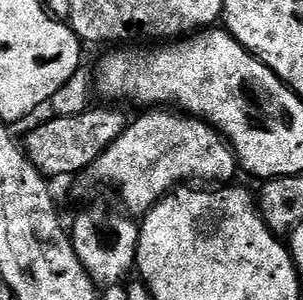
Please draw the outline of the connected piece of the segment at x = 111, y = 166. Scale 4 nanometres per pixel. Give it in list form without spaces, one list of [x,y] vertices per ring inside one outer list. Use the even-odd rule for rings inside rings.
[[[149,109],[144,113],[141,113],[141,116],[138,119],[134,118],[130,122],[129,126],[125,128],[125,132],[114,141],[111,146],[107,149],[107,153],[103,153],[103,157],[99,157],[99,161],[95,161],[91,168],[91,176],[97,183],[110,183],[115,190],[121,194],[120,202],[123,204],[124,210],[128,212],[130,216],[141,217],[149,212],[153,206],[158,203],[164,195],[169,194],[171,191],[177,190],[178,187],[182,185],[229,185],[234,182],[233,179],[236,175],[239,175],[239,164],[237,161],[237,155],[233,152],[232,147],[226,143],[223,136],[218,133],[215,128],[213,128],[210,123],[206,123],[204,119],[195,119],[192,117],[186,117],[184,114],[178,113],[173,109]]]

